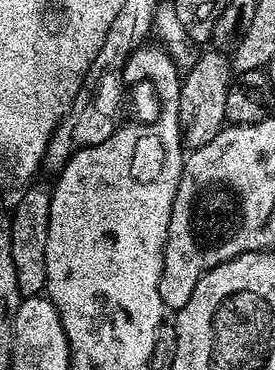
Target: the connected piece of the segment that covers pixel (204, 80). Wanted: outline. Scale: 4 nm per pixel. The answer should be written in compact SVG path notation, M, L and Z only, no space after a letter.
M210 48L195 59L185 71L185 78L179 83L176 94L176 113L180 116L182 144L187 151L200 148L212 140L227 125L227 92L232 81L231 59L222 50Z

